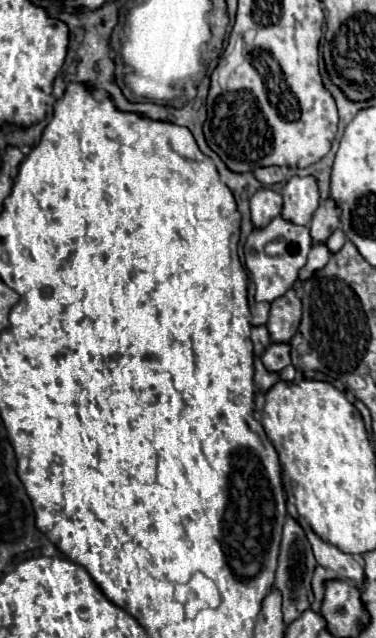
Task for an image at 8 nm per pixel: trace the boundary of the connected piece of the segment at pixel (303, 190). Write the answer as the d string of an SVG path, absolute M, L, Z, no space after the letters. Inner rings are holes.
M293 176L281 190L283 212L287 220L295 224L309 224L313 212L319 206L319 186L315 176Z

